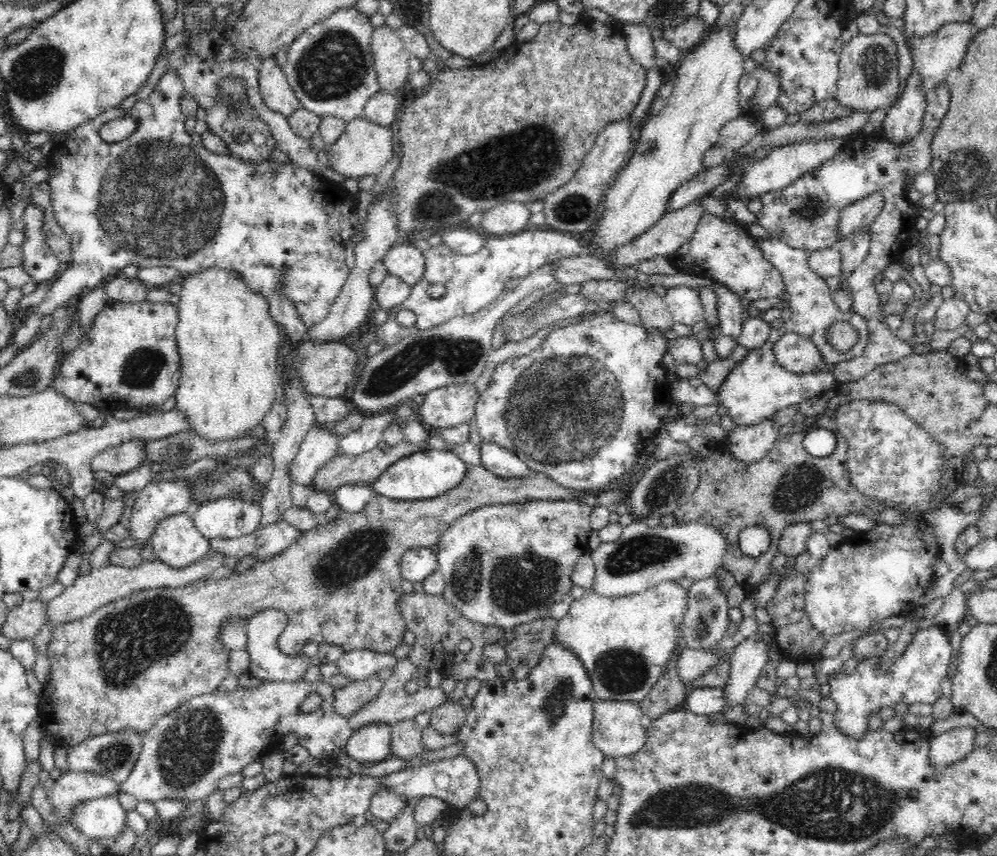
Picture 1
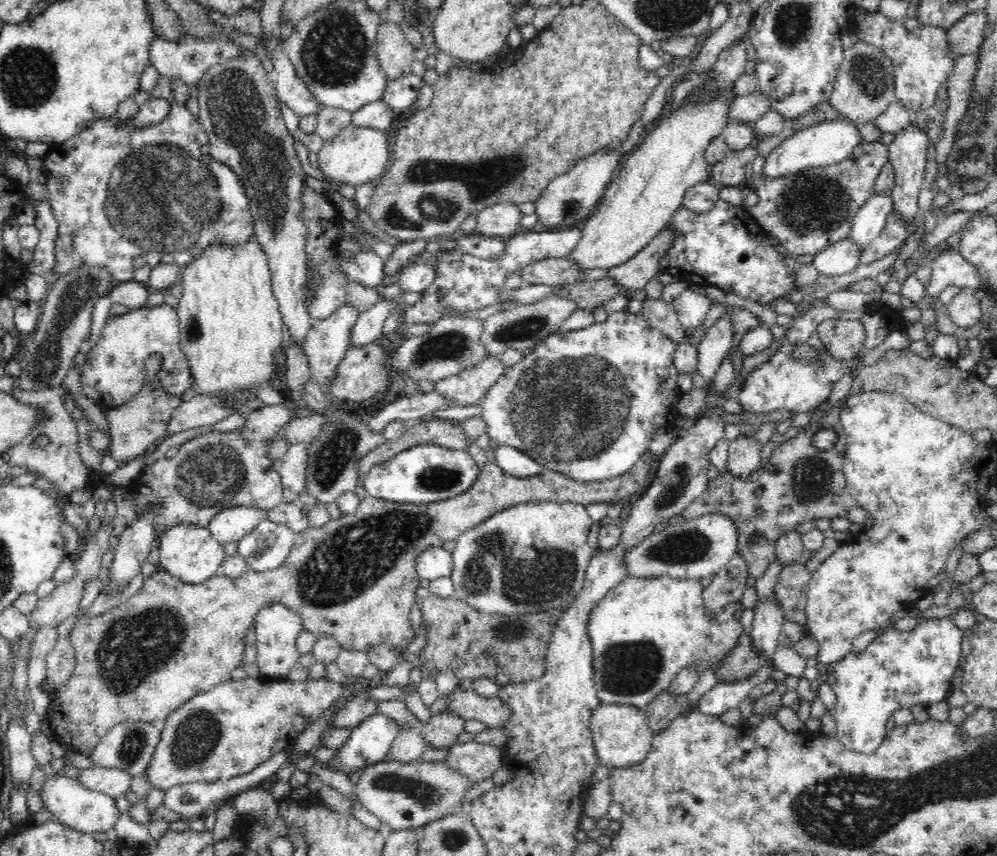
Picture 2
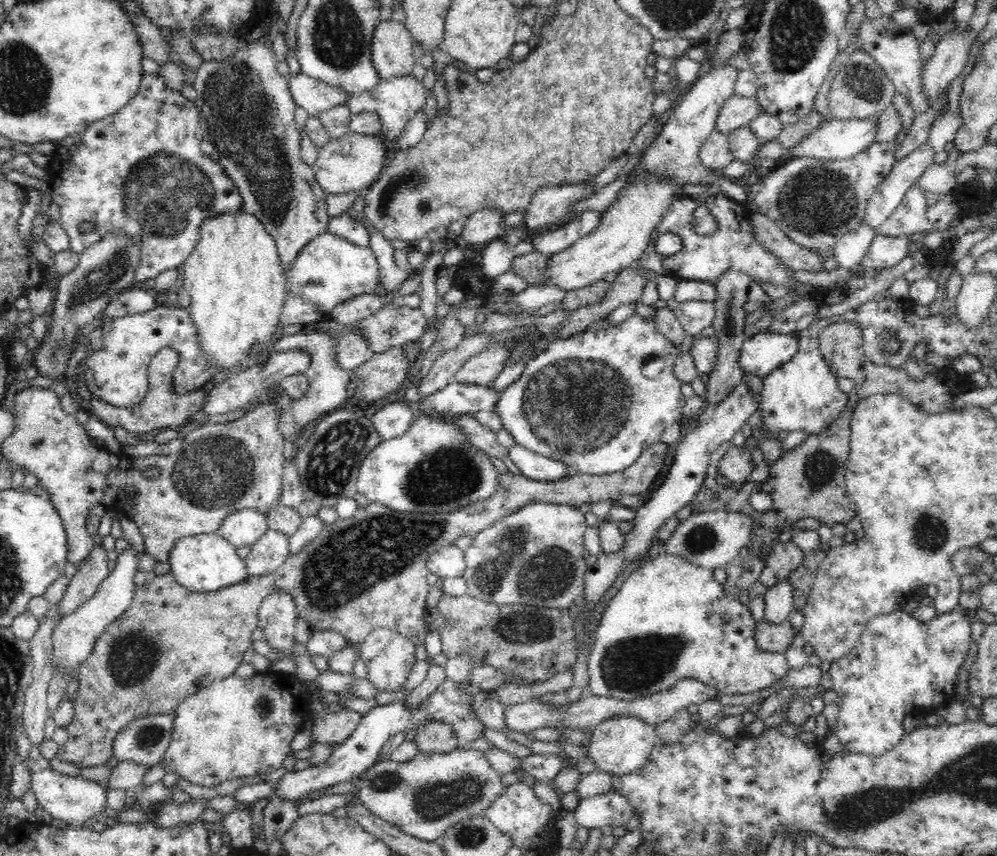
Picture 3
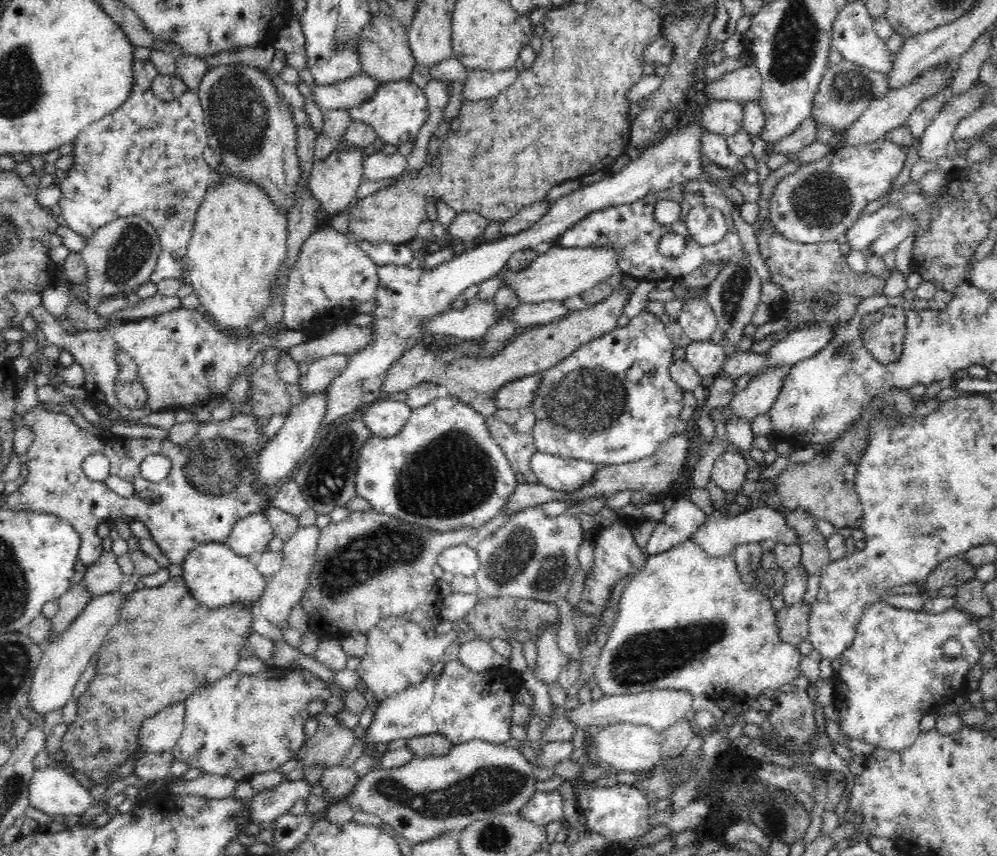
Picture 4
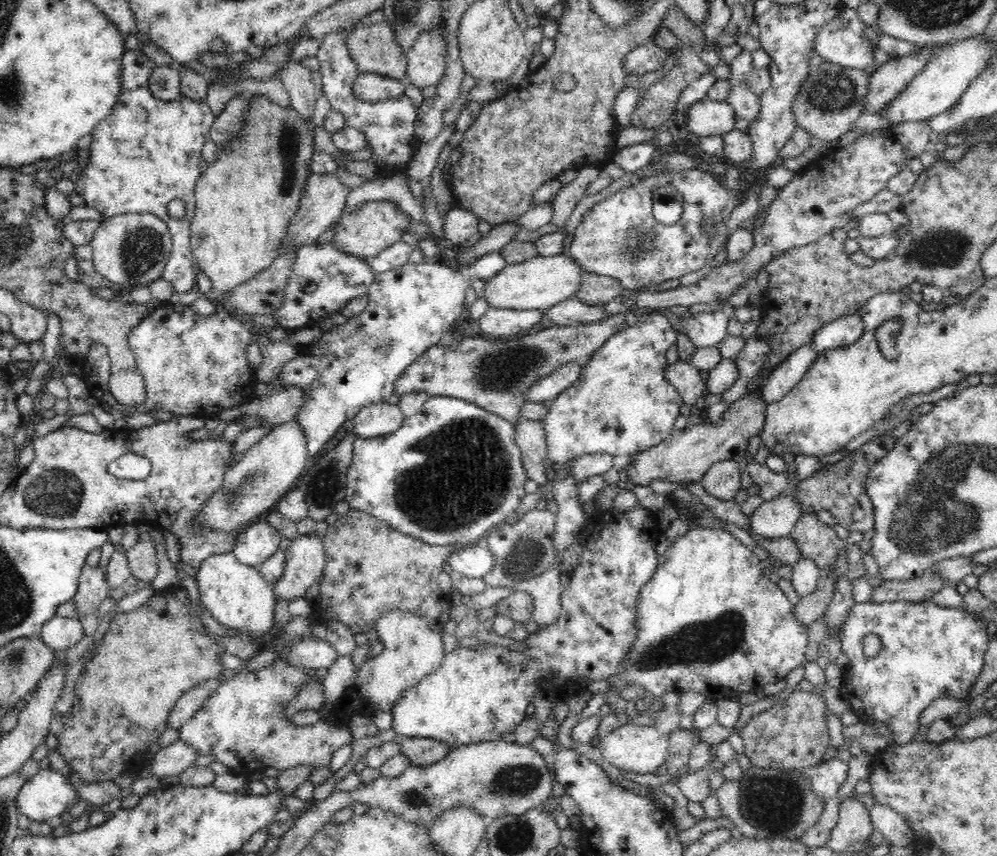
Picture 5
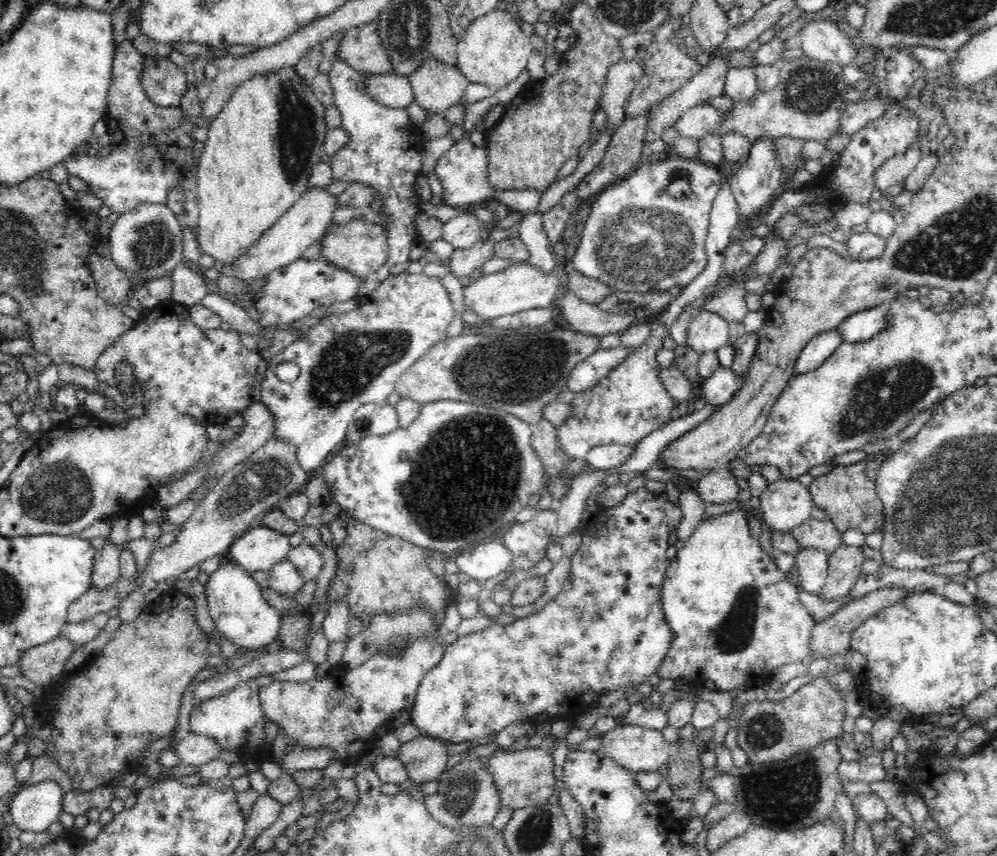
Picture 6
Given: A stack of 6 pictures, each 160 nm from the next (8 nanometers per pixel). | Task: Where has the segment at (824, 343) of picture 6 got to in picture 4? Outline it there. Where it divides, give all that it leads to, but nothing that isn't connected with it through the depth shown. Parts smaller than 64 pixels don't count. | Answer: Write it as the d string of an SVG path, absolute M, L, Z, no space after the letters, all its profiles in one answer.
M774 366L750 380L748 386L740 390L725 407L724 420L737 416L751 423L759 414L768 413L782 390L782 383L789 368L790 366Z

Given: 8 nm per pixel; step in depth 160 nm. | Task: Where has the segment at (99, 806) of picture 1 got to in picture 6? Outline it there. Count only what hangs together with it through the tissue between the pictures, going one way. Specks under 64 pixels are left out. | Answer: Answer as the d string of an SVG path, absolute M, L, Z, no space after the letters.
M45 779L19 788L11 799L9 813L20 830L47 832L48 826L54 824L63 811L63 795L58 782Z

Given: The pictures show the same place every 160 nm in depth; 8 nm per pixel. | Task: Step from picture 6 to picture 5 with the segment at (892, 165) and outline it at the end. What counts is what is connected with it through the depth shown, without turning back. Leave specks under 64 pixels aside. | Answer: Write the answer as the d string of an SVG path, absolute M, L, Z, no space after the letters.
M929 120L907 121L890 129L891 135L904 146L908 162L931 148L929 138L933 131Z

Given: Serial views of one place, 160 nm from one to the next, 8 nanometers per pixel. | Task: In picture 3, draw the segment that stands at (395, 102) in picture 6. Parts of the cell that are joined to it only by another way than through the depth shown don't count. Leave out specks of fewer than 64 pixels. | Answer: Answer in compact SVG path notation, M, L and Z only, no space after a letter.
M304 73L288 76L287 83L294 103L314 117L336 106L347 104L350 98L347 92L324 84Z

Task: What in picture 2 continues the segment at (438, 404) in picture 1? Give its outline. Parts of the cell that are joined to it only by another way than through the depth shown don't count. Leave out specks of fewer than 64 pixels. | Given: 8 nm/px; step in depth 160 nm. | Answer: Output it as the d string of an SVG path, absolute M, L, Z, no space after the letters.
M489 355L478 366L440 380L435 390L453 406L480 404L504 369L500 356Z

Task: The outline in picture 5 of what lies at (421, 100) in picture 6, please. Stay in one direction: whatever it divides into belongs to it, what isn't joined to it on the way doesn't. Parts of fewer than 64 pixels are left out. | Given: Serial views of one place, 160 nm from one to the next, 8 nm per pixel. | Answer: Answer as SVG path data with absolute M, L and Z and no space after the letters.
M442 22L438 28L424 31L407 52L405 81L423 89L436 86L446 70L448 45L444 39Z

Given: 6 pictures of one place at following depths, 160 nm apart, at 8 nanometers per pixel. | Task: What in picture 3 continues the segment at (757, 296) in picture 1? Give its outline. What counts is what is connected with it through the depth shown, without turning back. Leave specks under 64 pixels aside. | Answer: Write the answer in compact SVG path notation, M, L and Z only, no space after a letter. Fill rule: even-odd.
M723 193L710 196L704 200L704 206L708 207L710 214L716 219L717 229L713 236L700 236L700 233L692 225L692 216L697 208L695 200L682 196L672 202L668 212L664 212L660 224L650 236L645 254L636 262L634 267L642 267L644 270L652 270L664 276L678 279L706 282L716 284L718 278L724 272L735 270L743 272L755 280L760 286L772 284L772 286L787 287L790 291L795 290L800 298L813 297L816 289L812 285L800 284L798 281L790 281L794 271L790 267L781 264L772 252L764 249L752 232L750 222L750 210L742 203L728 199ZM662 232L673 232L682 238L684 248L674 256L661 256L656 251L656 240Z

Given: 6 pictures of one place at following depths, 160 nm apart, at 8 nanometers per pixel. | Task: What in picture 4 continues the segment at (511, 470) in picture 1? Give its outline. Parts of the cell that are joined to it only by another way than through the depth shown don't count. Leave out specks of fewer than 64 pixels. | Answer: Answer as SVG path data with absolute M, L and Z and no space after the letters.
M536 451L536 454L530 459L531 471L536 474L538 483L542 483L548 488L552 488L557 491L575 491L583 484L586 484L595 472L600 468L600 463L592 463L586 460L570 460L568 458L562 458L558 455L551 455L544 452Z

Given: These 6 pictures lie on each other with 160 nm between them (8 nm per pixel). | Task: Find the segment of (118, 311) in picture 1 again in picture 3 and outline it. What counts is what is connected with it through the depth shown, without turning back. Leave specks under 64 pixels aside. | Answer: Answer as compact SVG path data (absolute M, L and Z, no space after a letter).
M168 303L157 304L152 310L106 319L102 324L103 349L86 351L87 375L85 377L92 398L106 401L117 407L131 407L142 402L148 394L149 384L145 382L145 370L150 359L162 349L174 349L179 361L173 372L172 389L184 395L202 389L218 372L211 365L199 347L196 327L187 308L178 308Z

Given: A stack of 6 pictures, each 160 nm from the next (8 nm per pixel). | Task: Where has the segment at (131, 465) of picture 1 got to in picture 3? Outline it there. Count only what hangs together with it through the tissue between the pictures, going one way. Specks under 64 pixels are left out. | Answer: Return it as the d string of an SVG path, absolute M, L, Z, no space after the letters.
M162 349L150 359L145 370L145 382L148 382L148 391L150 392L138 404L132 405L131 407L117 407L108 404L106 401L93 398L84 406L94 417L103 423L113 427L124 426L136 440L147 439L154 433L166 428L178 429L180 425L182 426L182 424L189 421L188 418L196 416L196 412L199 412L206 402L206 399L208 399L208 394L203 389L198 389L197 391L184 395L173 392L171 386L173 372L176 370L178 361L178 352L174 349Z

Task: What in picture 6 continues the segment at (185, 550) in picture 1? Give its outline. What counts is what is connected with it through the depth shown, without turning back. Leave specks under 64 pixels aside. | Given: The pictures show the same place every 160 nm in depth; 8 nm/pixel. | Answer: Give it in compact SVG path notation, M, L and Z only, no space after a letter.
M228 560L211 573L206 587L208 608L216 624L216 630L223 637L236 644L242 652L263 649L278 640L281 630L281 614L269 605L263 597L263 590L244 568Z

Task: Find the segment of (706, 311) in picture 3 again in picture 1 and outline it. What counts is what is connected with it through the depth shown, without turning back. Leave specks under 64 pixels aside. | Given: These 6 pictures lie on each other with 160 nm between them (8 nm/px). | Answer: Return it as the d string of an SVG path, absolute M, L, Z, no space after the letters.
M678 285L667 288L664 300L671 312L673 322L692 326L706 318L701 296L696 288Z

